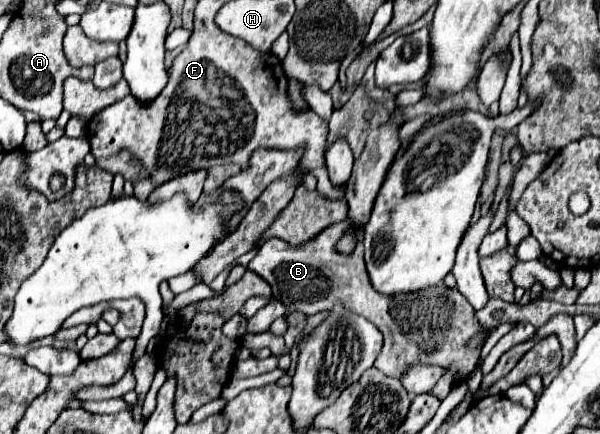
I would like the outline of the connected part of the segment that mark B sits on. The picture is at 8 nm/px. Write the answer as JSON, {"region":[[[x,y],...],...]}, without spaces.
{"region":[[[349,220],[337,222],[301,246],[291,246],[281,238],[269,238],[247,268],[269,282],[273,288],[273,298],[283,302],[289,312],[299,310],[311,316],[321,310],[333,310],[335,302],[341,302],[349,312],[361,314],[373,322],[385,336],[383,350],[375,360],[375,368],[383,374],[395,376],[395,364],[399,366],[399,362],[407,362],[409,354],[415,354],[419,364],[445,366],[449,372],[433,390],[435,396],[443,400],[449,394],[451,384],[465,380],[479,358],[479,350],[465,348],[465,342],[481,330],[473,306],[463,294],[459,294],[459,290],[447,290],[443,284],[415,294],[377,294],[371,288],[363,262],[363,228],[357,228],[357,244],[351,254],[341,254],[335,250],[335,244],[351,230],[353,224]]]}

